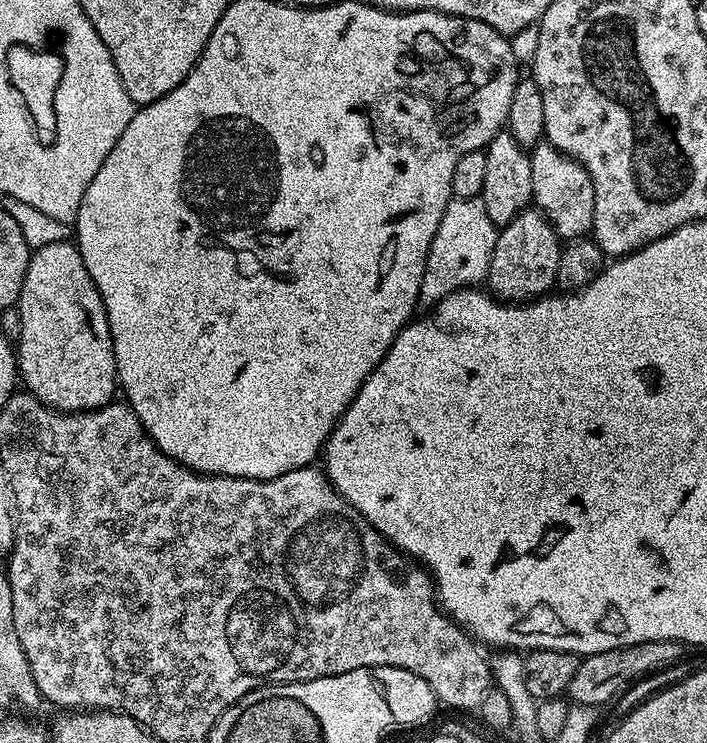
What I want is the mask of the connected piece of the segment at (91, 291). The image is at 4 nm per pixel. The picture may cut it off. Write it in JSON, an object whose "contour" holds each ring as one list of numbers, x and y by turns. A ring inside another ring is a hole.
{"contour":[[68,240,50,242,50,246,37,248,29,255,18,307,22,314,18,376,23,387,37,396,47,408,54,408,57,412,92,412,103,404,113,403,115,396,112,395,118,392,118,381,108,311,75,243]]}

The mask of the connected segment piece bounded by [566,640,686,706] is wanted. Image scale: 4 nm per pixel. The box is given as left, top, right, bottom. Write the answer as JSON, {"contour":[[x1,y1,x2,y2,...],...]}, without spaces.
{"contour":[[672,640,662,642,642,642,638,646,626,646,618,650,606,650,602,654,585,656,580,661,574,678,570,678,566,696,573,705,608,704,615,696,620,696,635,680,672,664,680,655,686,652,685,645,675,644]]}

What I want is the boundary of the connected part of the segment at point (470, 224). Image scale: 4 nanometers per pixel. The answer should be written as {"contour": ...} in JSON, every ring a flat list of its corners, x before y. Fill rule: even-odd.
{"contour":[[483,199,449,200,446,214,442,214,442,222,438,222,438,234,434,234,434,242,430,242,430,254,426,258,426,270,422,274,419,303,431,306,460,288,483,285,488,279,497,231,498,226,490,222,490,214,486,214]]}

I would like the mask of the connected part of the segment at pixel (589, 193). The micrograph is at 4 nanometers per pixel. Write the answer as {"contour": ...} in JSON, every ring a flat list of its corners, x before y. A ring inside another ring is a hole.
{"contour":[[541,142,530,152,530,178,535,207,550,221,561,238,584,238,591,233,594,222,594,182,578,163,562,154,553,144]]}

